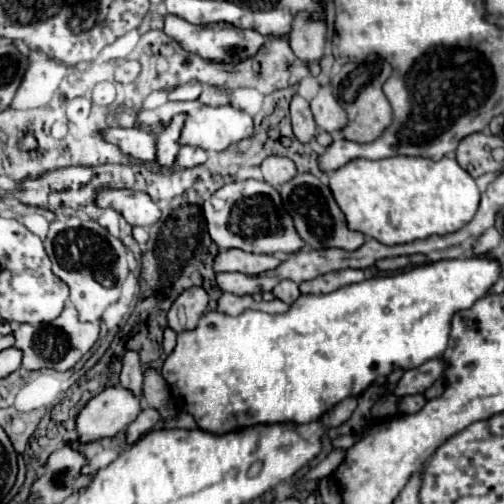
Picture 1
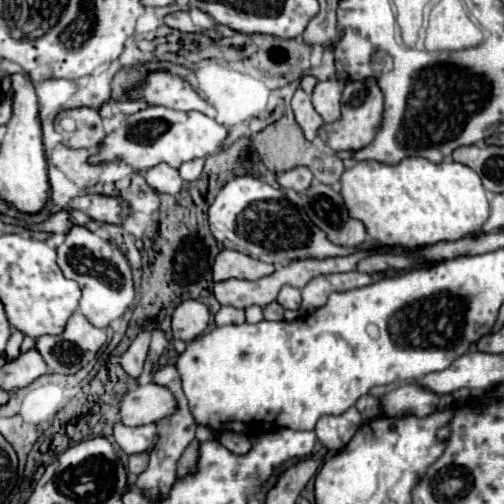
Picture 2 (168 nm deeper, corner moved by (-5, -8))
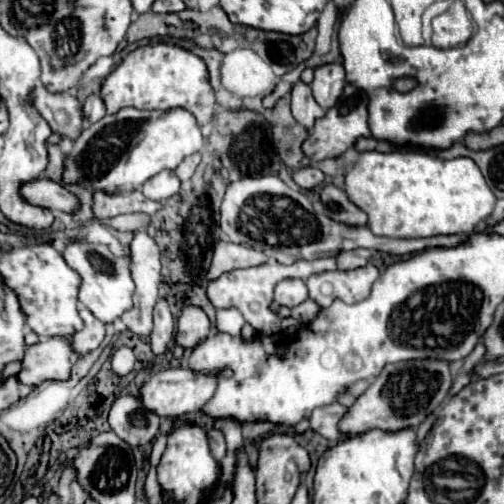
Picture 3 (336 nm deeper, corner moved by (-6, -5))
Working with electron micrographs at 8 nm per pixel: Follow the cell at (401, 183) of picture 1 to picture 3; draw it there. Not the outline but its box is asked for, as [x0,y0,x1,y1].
[345,151,497,237]

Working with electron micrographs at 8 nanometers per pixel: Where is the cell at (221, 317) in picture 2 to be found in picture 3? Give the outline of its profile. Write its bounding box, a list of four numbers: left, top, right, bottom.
[217,307,245,335]

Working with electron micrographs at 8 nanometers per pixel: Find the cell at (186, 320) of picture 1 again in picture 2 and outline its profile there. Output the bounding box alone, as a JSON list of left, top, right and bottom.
[172,300,210,342]

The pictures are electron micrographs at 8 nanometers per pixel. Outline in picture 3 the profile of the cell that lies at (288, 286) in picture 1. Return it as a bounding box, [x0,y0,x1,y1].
[275,279,307,307]

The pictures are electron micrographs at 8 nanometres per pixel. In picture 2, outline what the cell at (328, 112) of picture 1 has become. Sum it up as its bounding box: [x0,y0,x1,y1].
[312,78,344,122]

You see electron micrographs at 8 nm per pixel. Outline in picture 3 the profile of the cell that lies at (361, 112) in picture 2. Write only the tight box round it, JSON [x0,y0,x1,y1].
[303,85,371,161]

